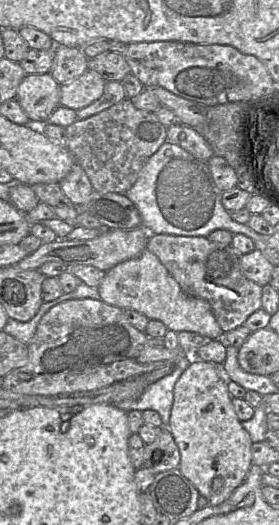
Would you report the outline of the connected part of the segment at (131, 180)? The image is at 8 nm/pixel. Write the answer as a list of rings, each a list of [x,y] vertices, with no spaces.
[[[128,97],[65,128],[67,149],[84,169],[93,189],[119,194],[131,189],[149,158],[166,142],[167,130],[155,113],[136,108]]]

